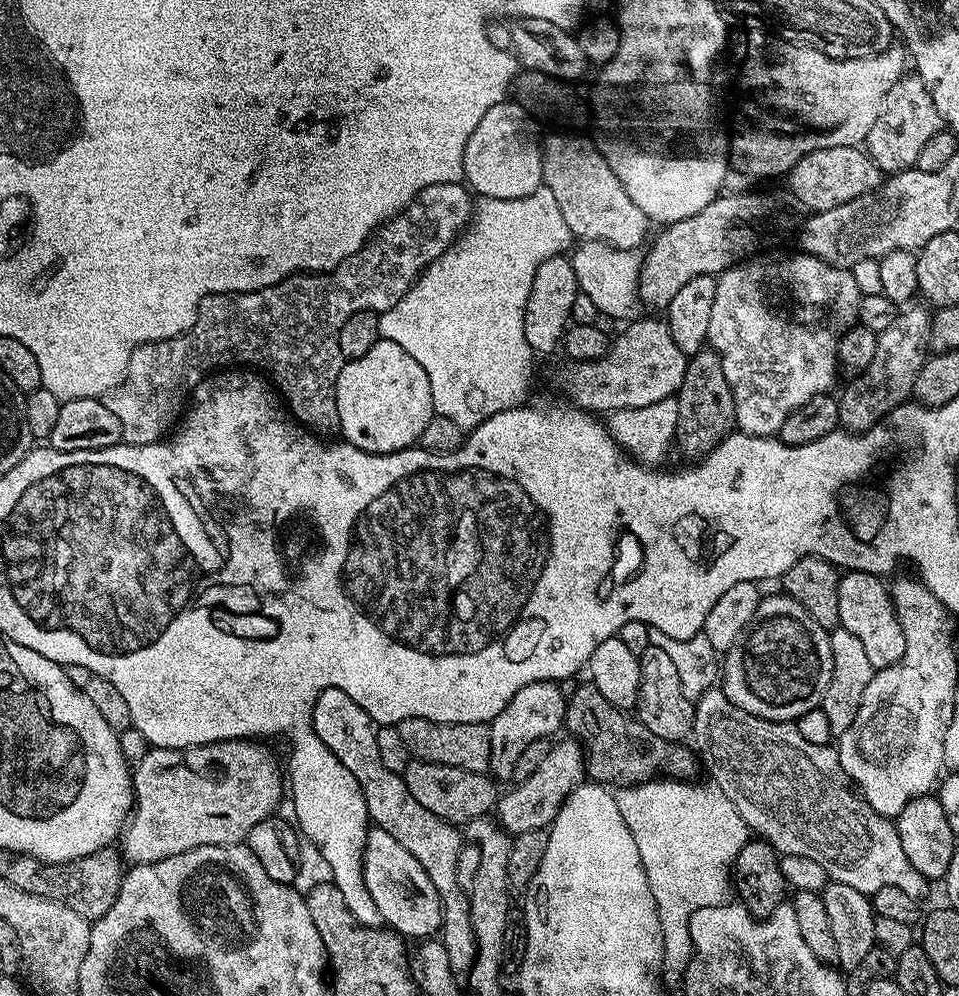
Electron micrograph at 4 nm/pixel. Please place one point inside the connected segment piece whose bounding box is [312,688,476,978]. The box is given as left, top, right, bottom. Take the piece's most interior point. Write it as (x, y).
(346, 729)

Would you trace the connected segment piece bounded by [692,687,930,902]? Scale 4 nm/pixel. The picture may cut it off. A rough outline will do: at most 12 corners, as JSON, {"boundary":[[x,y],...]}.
{"boundary":[[719,687],[692,736],[711,783],[777,853],[870,898],[930,888],[795,723]]}

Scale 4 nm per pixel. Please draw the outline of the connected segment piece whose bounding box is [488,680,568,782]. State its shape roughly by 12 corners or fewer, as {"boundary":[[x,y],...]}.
{"boundary":[[558,683],[522,686],[490,721],[490,766],[512,780],[530,742],[564,728]]}

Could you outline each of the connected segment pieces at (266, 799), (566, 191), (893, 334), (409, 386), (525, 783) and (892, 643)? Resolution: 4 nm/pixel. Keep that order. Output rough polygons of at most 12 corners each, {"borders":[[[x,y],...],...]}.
{"borders":[[[245,738],[149,747],[123,859],[247,841],[286,796]],[[584,136],[543,141],[573,237],[633,250],[646,214]],[[905,307],[870,366],[839,393],[840,423],[869,432],[912,396],[932,312]],[[377,340],[338,374],[339,435],[380,456],[413,447],[430,378]],[[557,739],[538,770],[499,797],[515,838],[547,829],[579,784],[584,749]],[[845,571],[839,627],[874,670],[894,666],[906,634],[887,583]]]}

